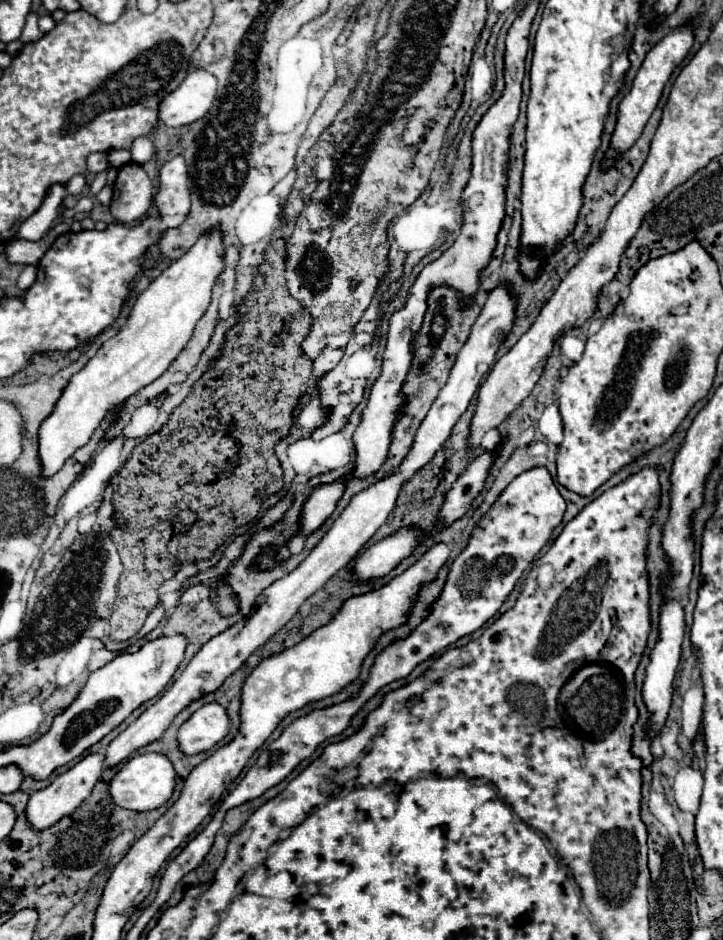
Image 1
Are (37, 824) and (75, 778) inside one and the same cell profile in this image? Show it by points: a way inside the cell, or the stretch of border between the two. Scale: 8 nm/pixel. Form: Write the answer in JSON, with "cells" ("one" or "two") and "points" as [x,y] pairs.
{"cells":"one","points":[[55,801]]}

